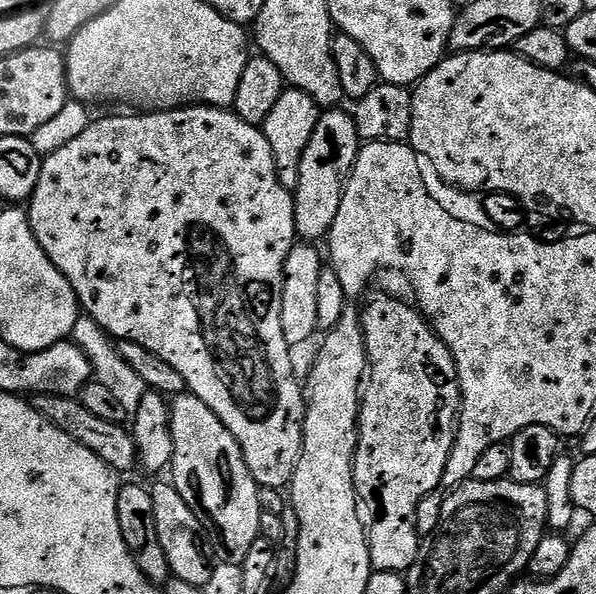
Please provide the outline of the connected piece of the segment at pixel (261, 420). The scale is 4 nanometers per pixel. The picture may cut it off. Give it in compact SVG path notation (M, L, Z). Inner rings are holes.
M186 106L173 108L171 111L148 111L146 114L131 115L135 116L107 116L104 120L99 120L99 118L92 119L91 125L85 130L85 134L81 134L75 141L69 142L69 146L64 146L62 150L57 150L57 154L53 154L44 159L41 178L37 182L35 192L29 201L29 215L31 217L33 234L37 238L37 242L41 242L45 254L49 254L53 266L57 266L57 270L61 270L61 274L65 274L65 278L73 286L75 296L79 300L82 311L96 320L107 331L108 336L114 338L116 341L132 340L133 342L137 342L137 346L145 346L145 350L153 350L153 354L165 358L165 362L169 362L169 366L173 366L173 370L177 370L177 374L181 374L181 378L185 378L187 392L190 395L196 396L201 402L205 402L205 406L209 406L209 410L213 410L213 414L217 414L219 421L231 431L233 438L239 444L240 450L243 451L243 457L249 466L249 474L253 474L256 484L260 488L286 489L293 478L297 462L300 456L303 455L303 416L307 413L305 392L301 387L300 377L295 375L293 362L291 361L293 348L292 345L285 342L285 334L281 334L283 267L285 266L285 258L297 243L295 198L292 189L281 186L281 182L277 178L275 163L273 162L273 150L269 150L269 142L263 137L262 131L256 125L245 122L240 116L235 115L234 111L228 110L227 108L208 106Z

